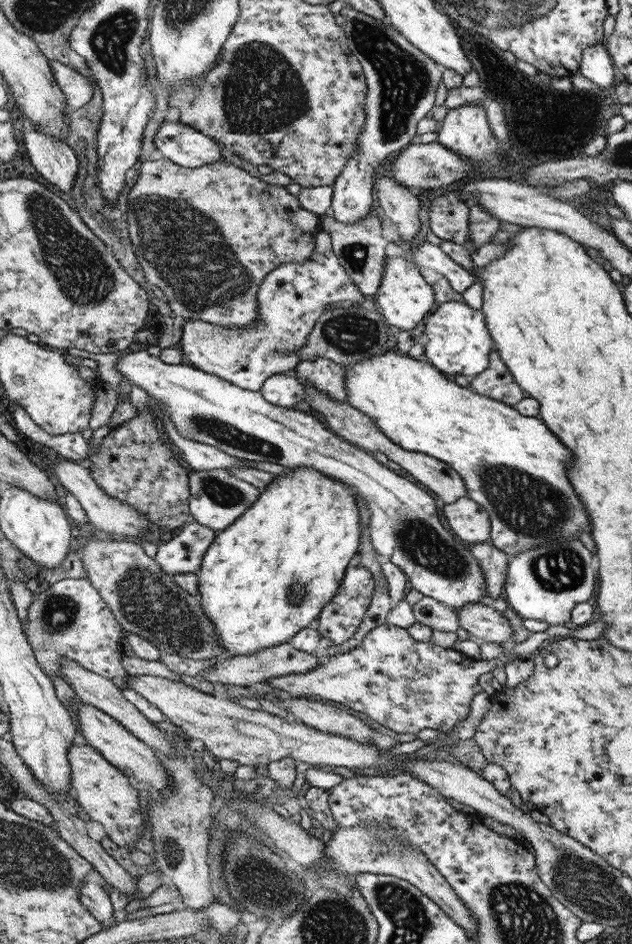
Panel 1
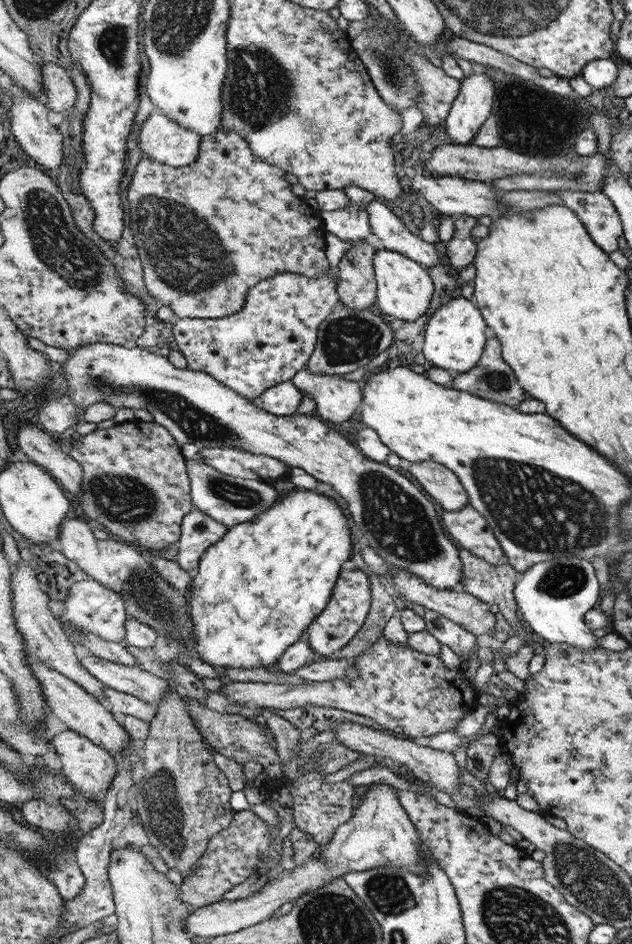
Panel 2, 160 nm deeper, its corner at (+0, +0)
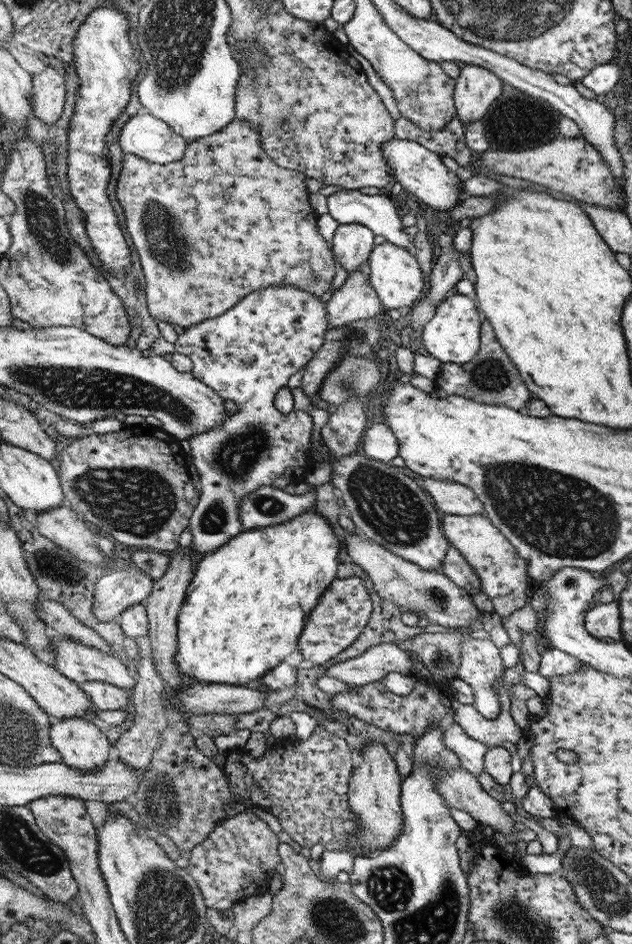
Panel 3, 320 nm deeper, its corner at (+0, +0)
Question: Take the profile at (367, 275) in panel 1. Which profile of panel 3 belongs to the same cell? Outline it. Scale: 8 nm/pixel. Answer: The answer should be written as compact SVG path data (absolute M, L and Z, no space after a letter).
M362 271L348 273L348 278L326 303L329 326L348 326L357 320L368 320L380 312L382 304L369 277Z

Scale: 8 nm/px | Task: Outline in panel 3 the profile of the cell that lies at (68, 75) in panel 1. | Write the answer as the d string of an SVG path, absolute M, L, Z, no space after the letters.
M48 65L46 69L40 73L35 73L32 77L32 94L31 109L34 117L39 118L50 127L60 118L62 110L64 110L64 101L66 100L66 89L64 87L65 77L58 72L54 66Z

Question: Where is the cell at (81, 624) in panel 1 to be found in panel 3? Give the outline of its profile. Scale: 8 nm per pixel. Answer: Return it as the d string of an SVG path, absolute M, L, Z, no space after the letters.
M138 567L111 570L96 583L92 614L101 622L116 621L130 605L145 602L153 587L153 578Z

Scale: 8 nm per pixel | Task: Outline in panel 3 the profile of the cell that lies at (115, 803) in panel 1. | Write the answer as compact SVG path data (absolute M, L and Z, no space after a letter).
M84 717L58 719L53 724L52 743L62 754L62 764L83 773L106 766L112 746L108 736Z

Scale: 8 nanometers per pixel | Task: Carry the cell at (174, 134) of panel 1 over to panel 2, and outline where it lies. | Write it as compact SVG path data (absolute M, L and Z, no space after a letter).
M162 112L152 113L140 127L138 143L145 158L170 167L182 167L198 160L202 135L182 128Z

